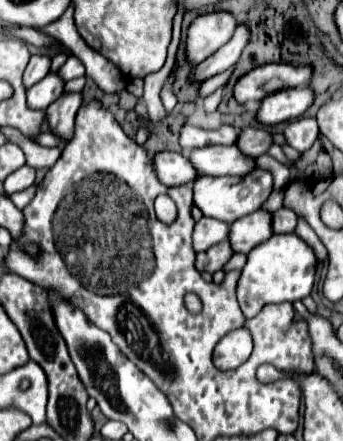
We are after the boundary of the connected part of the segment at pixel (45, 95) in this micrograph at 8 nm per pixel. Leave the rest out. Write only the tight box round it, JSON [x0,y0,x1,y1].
[27,72,65,110]

